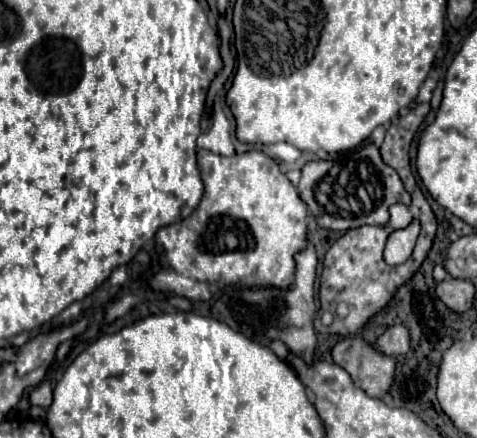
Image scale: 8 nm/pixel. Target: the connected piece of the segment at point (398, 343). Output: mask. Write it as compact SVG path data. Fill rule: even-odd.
M404 324L392 326L374 342L374 346L388 356L402 356L410 350L410 330Z

